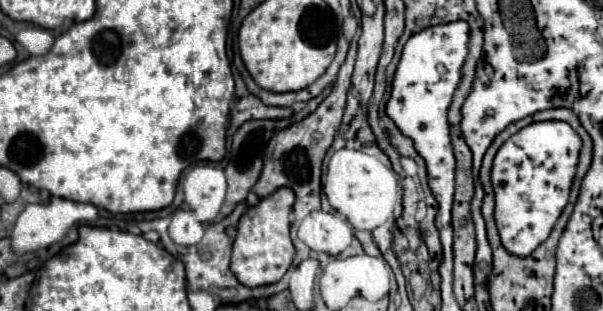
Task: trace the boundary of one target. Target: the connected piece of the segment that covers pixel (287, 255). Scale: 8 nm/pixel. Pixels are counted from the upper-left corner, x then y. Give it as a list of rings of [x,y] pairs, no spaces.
[[[280,187],[272,195],[260,199],[258,205],[248,207],[248,211],[240,217],[230,269],[234,271],[234,275],[238,277],[242,285],[248,285],[248,287],[270,285],[284,277],[294,257],[294,245],[290,241],[292,203],[294,203],[292,191],[288,191],[288,187]]]

